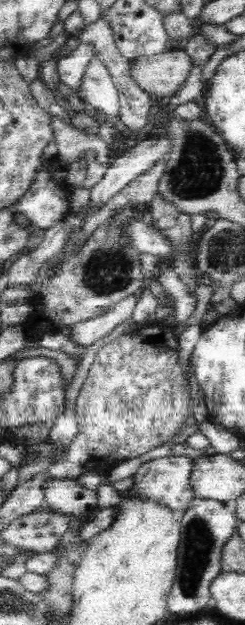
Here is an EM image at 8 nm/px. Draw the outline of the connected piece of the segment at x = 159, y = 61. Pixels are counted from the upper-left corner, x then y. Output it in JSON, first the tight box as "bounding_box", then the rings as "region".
{"bounding_box":[129,49,191,97],"region":[[[181,49],[129,60],[131,78],[152,97],[172,97],[189,76],[191,68],[190,56]]]}

